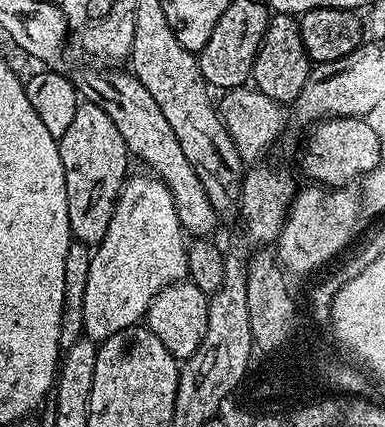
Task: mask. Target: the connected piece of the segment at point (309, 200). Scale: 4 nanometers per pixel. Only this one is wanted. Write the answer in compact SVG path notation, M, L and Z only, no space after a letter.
M307 185L291 201L291 210L277 240L277 259L288 272L315 271L323 267L355 235L355 222L361 219L360 196L351 189L324 189Z

